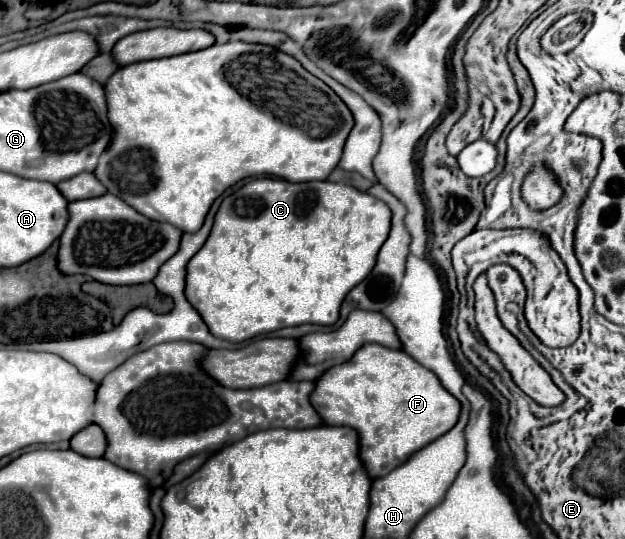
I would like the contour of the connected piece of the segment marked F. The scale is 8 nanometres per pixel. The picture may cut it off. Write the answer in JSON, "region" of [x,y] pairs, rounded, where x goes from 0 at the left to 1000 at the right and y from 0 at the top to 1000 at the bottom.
{"region":[[[608,640],[576,644],[566,655],[563,670],[554,670],[550,677],[541,677],[538,685],[518,692],[506,707],[506,729],[499,729],[499,751],[506,751],[506,763],[518,774],[525,788],[557,788],[573,800],[576,852],[595,889],[621,881],[624,874],[650,859],[659,840],[672,837],[678,826],[717,803],[730,788],[739,763],[736,744],[723,737],[720,725],[710,722],[704,703],[688,685],[678,685],[646,651],[630,651]]]}

